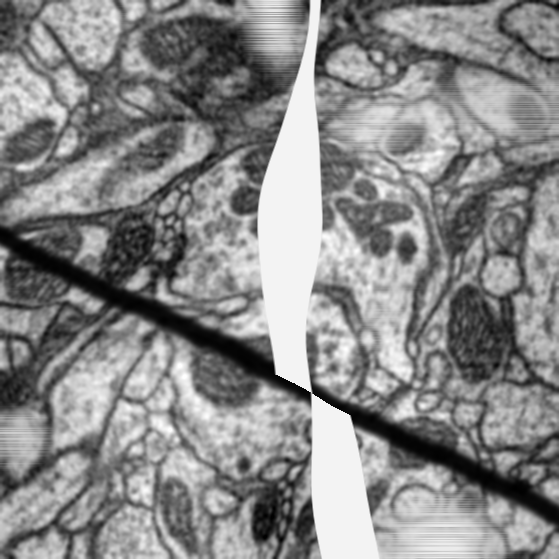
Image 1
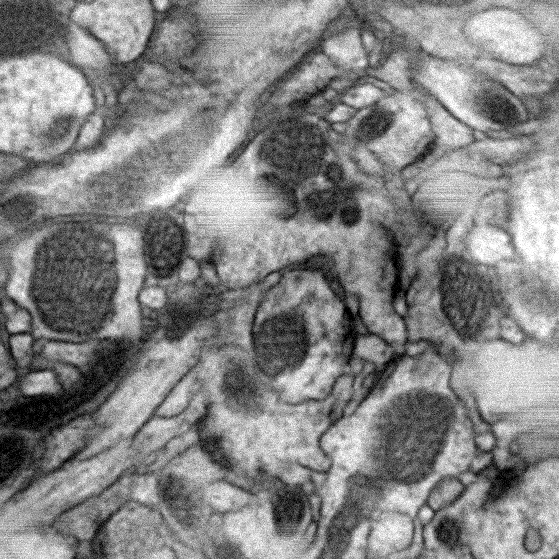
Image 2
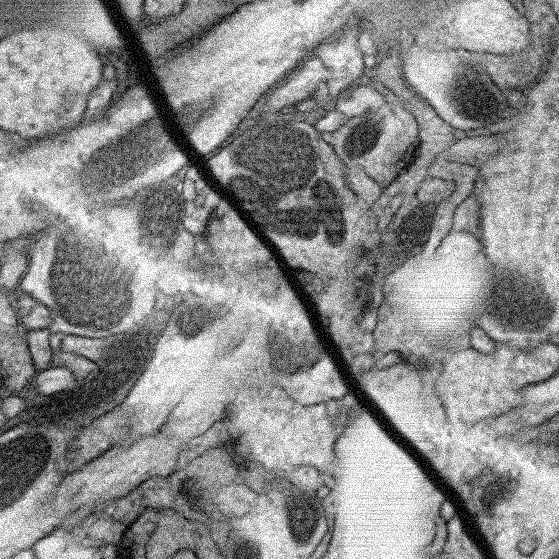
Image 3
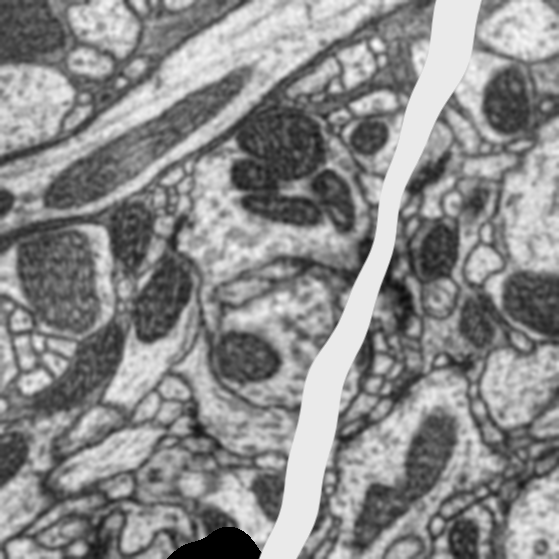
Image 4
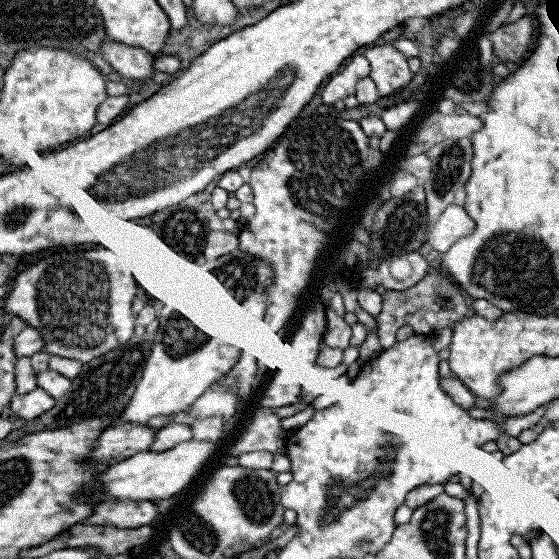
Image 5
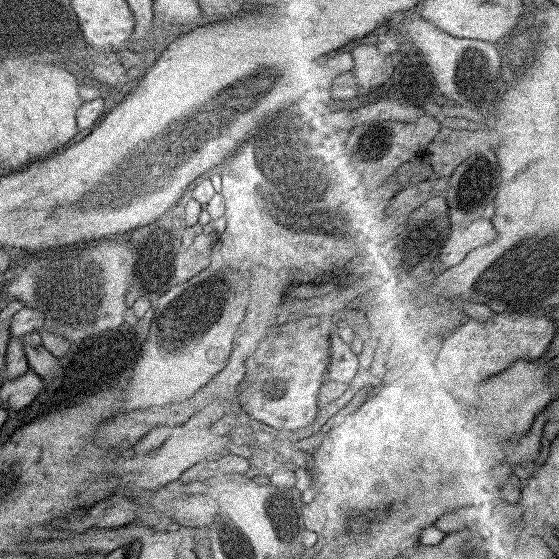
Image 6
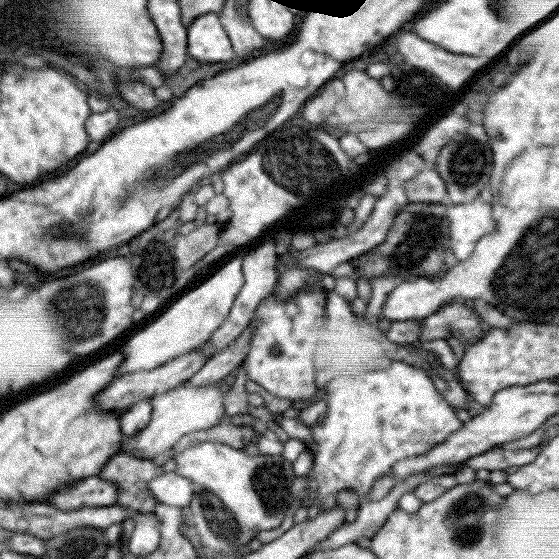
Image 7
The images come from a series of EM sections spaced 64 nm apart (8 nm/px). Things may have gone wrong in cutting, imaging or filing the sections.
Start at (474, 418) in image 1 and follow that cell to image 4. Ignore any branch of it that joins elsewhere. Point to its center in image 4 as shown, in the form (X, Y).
(474, 372)

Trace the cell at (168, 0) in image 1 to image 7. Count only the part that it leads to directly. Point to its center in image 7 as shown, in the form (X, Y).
(210, 44)

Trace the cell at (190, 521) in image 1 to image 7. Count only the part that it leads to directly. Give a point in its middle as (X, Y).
(132, 476)

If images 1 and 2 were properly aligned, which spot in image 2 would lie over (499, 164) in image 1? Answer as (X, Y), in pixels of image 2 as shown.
(480, 156)

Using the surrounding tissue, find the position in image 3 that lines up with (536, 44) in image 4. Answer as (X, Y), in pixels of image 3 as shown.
(491, 36)

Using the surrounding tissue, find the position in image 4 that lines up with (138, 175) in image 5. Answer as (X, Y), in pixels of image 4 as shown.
(93, 176)

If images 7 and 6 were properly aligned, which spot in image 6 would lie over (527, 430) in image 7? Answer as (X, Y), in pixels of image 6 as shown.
(521, 433)

